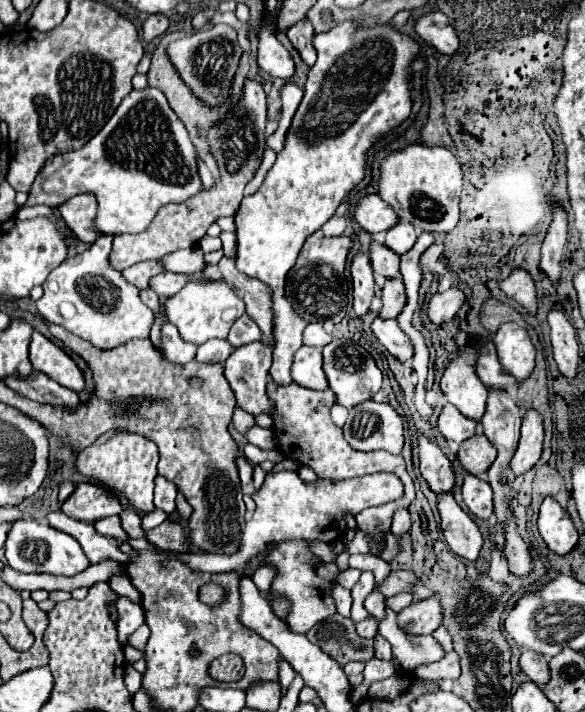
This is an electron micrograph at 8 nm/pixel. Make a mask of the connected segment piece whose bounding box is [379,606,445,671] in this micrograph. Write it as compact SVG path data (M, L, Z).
M387 606L385 610L385 619L379 623L379 633L393 647L393 663L397 671L411 671L423 663L439 661L445 655L435 637L415 637L403 633L397 627L397 614Z

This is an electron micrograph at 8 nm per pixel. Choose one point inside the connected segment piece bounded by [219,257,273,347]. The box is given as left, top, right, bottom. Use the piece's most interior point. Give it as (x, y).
(256, 295)

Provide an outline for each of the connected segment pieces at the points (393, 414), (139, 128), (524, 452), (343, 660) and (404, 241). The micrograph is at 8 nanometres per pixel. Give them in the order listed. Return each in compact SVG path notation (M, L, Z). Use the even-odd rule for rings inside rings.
M371 399L349 409L343 435L357 451L383 449L401 455L405 445L403 417L389 403L377 403Z
M147 85L145 89L133 89L121 101L115 115L107 121L107 125L85 147L51 157L45 163L43 171L37 175L27 205L45 203L49 207L57 207L61 201L67 201L77 193L93 193L99 203L95 225L105 235L121 235L145 231L161 207L169 203L183 203L195 197L199 191L201 179L197 171L195 147L181 121L177 121L177 115L169 107L161 89Z
M529 409L523 417L521 439L519 439L515 457L511 461L511 469L515 475L529 471L539 461L543 451L543 437L545 437L543 417L535 409Z
M339 613L317 623L307 633L307 637L339 665L347 665L349 661L373 659L373 647L371 647L373 639L357 637L353 621L347 617L341 617Z
M397 223L385 235L385 245L389 249L393 249L393 253L397 253L397 255L407 253L415 245L415 241L417 241L417 233L415 233L413 225L409 225L409 223Z

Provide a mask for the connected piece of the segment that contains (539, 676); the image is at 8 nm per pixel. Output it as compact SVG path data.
M523 651L519 657L519 667L525 673L525 677L539 687L543 687L549 681L549 665L547 659L541 657L535 651Z

